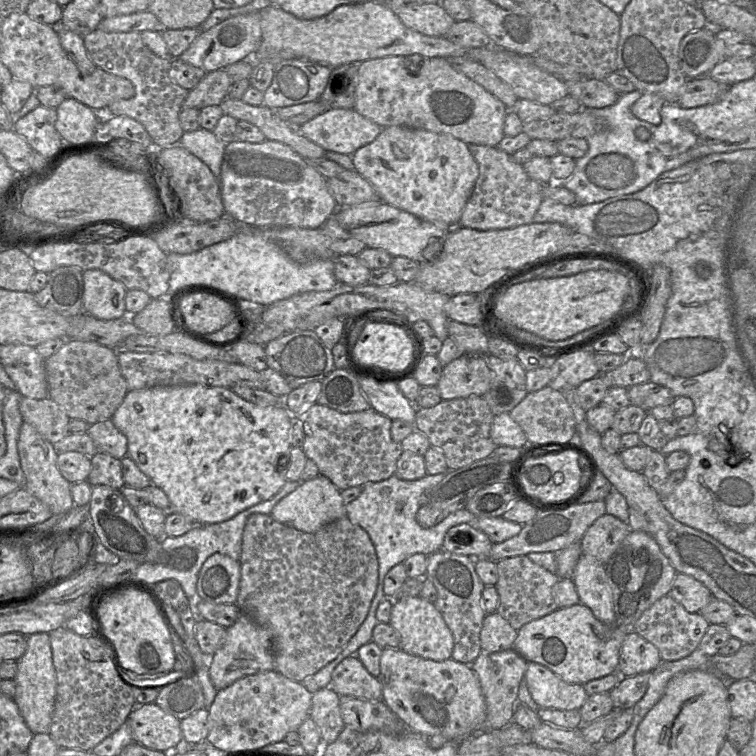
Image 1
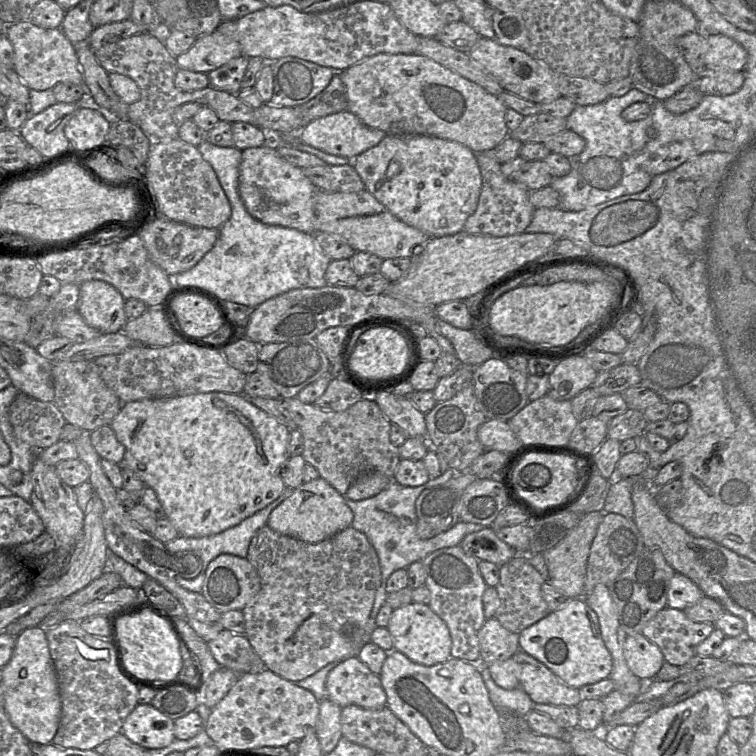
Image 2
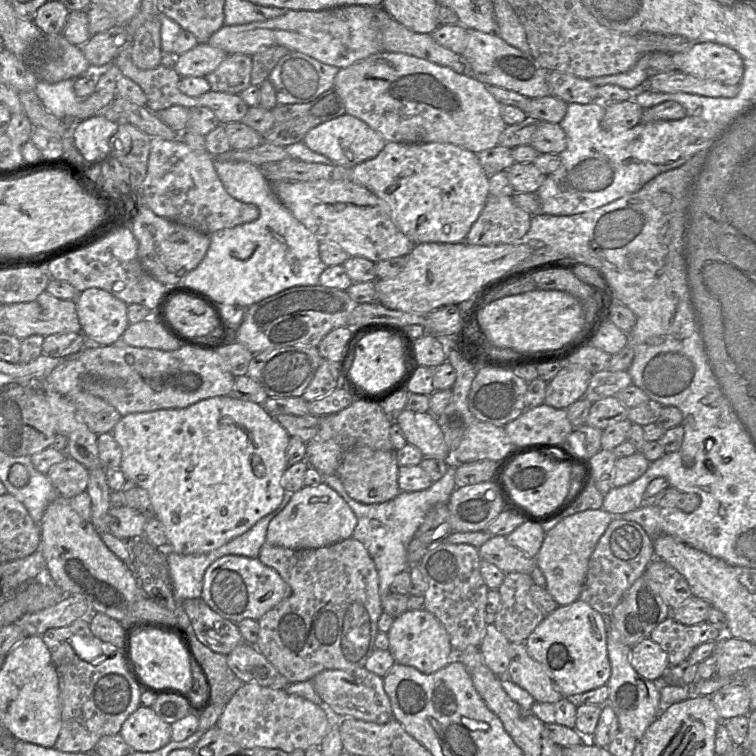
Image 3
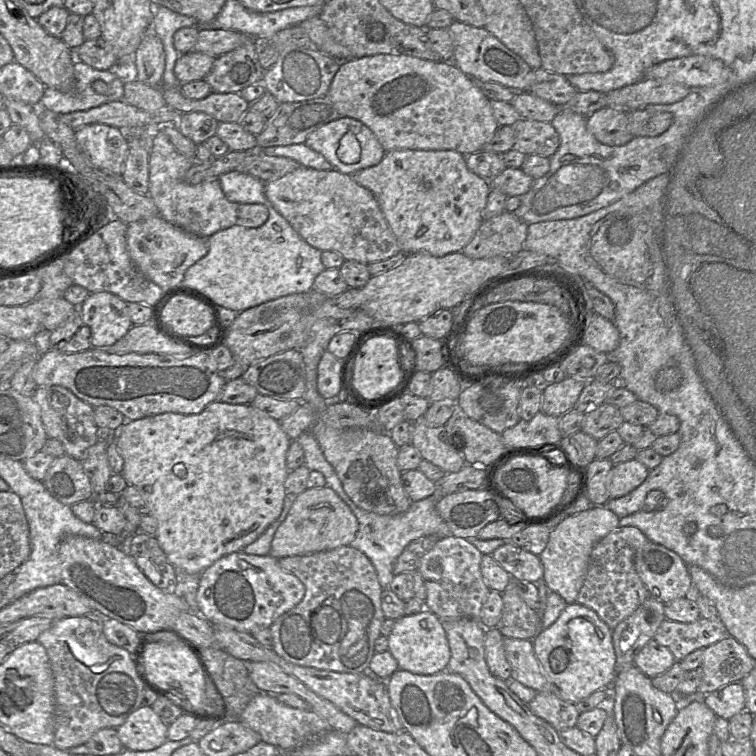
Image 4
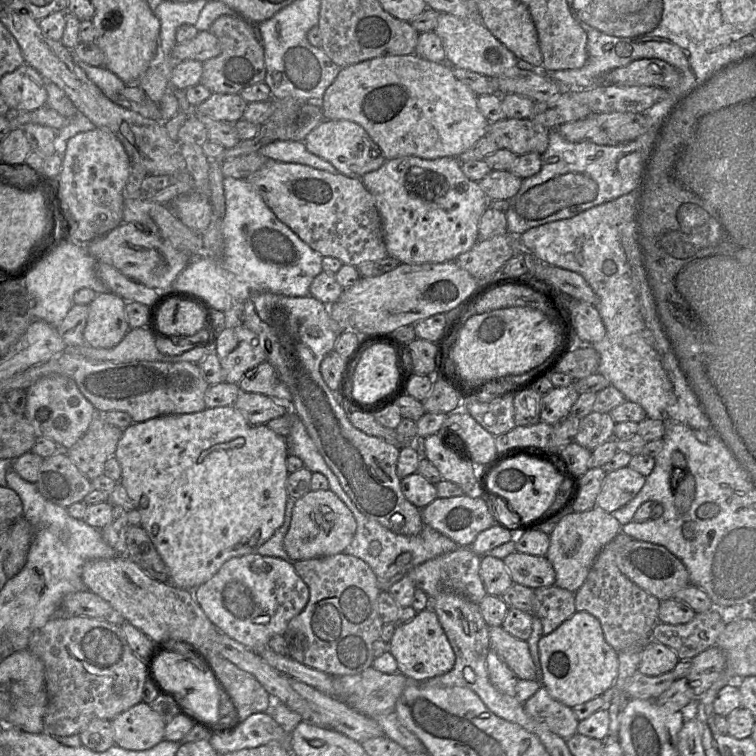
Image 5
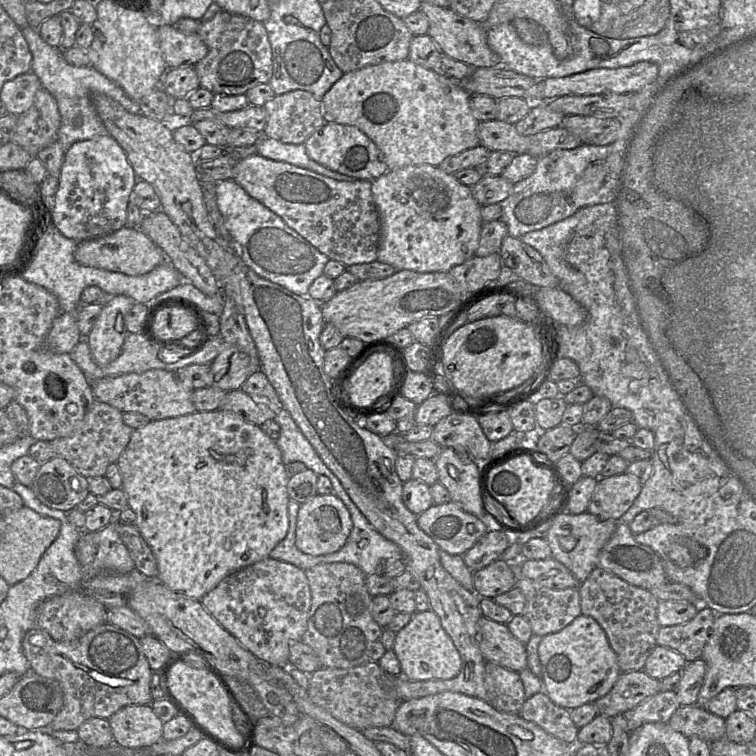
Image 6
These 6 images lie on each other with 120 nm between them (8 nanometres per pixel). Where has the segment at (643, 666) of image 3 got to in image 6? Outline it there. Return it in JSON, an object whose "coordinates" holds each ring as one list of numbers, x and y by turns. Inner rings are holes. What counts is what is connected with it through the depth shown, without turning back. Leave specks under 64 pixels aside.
{"coordinates":[[656,645,648,656,643,671,652,678,662,680,671,674,681,672,686,663,678,651]]}

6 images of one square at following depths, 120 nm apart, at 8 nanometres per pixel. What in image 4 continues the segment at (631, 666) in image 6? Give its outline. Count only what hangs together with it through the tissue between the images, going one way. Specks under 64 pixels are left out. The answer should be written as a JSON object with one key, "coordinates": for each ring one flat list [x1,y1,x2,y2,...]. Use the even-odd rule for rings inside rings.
{"coordinates":[[618,526,592,550,587,574,576,602,594,610,612,630,650,596,635,568,635,557,648,542,648,538,637,527]]}

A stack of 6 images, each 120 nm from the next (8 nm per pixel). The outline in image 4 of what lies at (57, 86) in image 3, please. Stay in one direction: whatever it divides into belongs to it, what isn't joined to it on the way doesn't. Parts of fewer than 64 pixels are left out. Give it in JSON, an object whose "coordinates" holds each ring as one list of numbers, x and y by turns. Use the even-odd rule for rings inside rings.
{"coordinates":[[75,61,74,75,75,87,72,90,61,92,46,87,39,106,57,114,67,114,119,100,116,96,99,94,92,88,92,82,95,80,110,84,118,78,113,70,97,70,82,61]]}

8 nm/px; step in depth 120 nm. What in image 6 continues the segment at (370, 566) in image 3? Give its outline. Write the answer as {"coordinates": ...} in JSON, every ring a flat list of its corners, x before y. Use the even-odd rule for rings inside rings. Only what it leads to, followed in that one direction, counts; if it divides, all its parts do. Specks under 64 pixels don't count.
{"coordinates":[[350,563,318,564,304,571,311,591,311,607,307,629,301,641,311,647,320,659,323,668,348,669,371,661,371,648,380,640,383,629,372,616,372,599,366,586,366,575]]}

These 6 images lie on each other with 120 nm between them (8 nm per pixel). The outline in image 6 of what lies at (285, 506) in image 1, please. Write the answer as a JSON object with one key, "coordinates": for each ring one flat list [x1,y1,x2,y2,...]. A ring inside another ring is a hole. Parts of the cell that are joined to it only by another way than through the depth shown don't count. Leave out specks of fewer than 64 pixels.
{"coordinates":[[317,494,300,505,297,516,295,545,303,553,322,556,337,552,346,543,353,528,350,512,334,494]]}

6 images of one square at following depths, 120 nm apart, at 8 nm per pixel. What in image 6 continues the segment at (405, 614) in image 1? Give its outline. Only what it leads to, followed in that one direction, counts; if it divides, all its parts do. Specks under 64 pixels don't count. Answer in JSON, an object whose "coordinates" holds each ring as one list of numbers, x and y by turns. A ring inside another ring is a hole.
{"coordinates":[[431,609,413,614,411,621,396,633,392,651,400,662,402,675,409,680,452,679,461,671,461,656]]}

